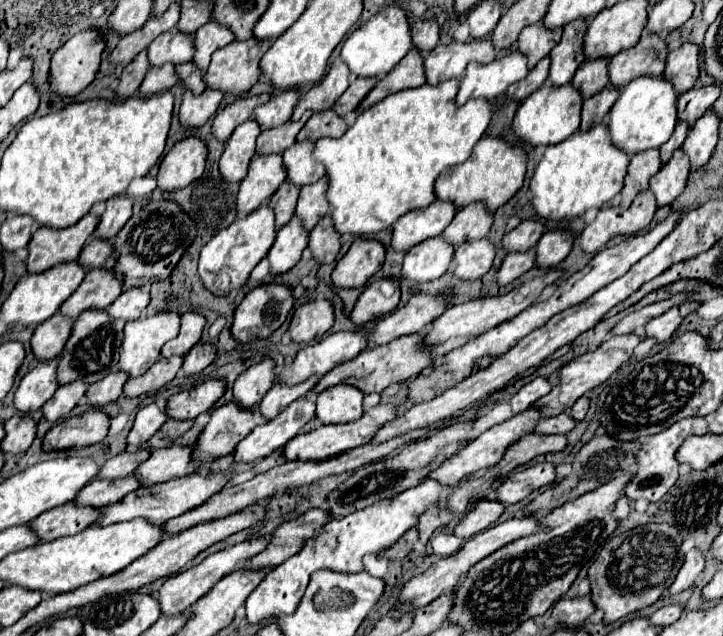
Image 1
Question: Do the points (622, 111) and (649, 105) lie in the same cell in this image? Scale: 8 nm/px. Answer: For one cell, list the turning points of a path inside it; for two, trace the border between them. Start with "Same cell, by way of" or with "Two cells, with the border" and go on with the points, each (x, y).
Same cell, by way of (635, 107)

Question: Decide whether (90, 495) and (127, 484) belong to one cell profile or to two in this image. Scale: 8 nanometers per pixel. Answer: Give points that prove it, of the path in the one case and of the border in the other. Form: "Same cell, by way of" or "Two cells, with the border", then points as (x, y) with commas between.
Same cell, by way of (106, 495)

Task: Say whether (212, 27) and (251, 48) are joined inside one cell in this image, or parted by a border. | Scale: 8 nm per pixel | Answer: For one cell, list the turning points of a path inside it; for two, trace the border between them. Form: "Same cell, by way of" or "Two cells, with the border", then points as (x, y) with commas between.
Two cells, with the border (205, 72), (208, 70), (209, 64), (211, 63), (212, 55), (216, 51), (219, 51), (222, 47), (226, 47), (226, 45), (233, 43), (235, 40)

